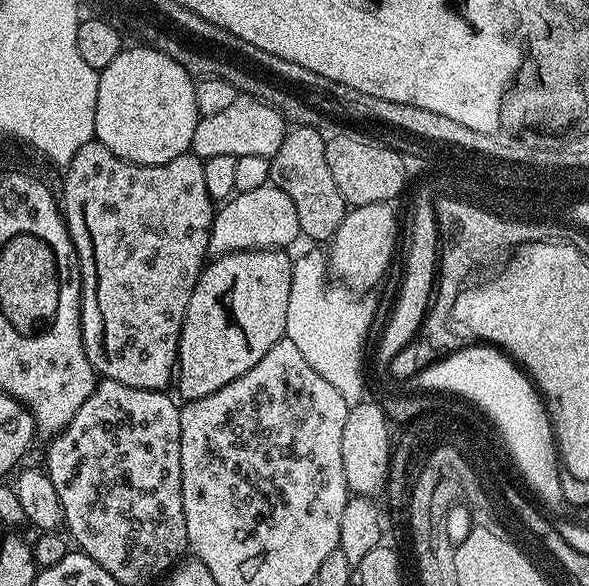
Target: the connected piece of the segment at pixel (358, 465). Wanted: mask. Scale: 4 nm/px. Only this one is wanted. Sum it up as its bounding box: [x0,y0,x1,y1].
[341,403,393,498]

